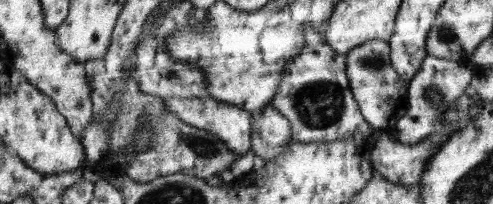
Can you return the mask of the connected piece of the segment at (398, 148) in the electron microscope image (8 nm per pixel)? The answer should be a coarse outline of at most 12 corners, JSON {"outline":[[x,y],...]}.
{"outline":[[437,128],[413,145],[389,132],[371,141],[371,161],[385,181],[419,184],[432,153],[454,132]]}

